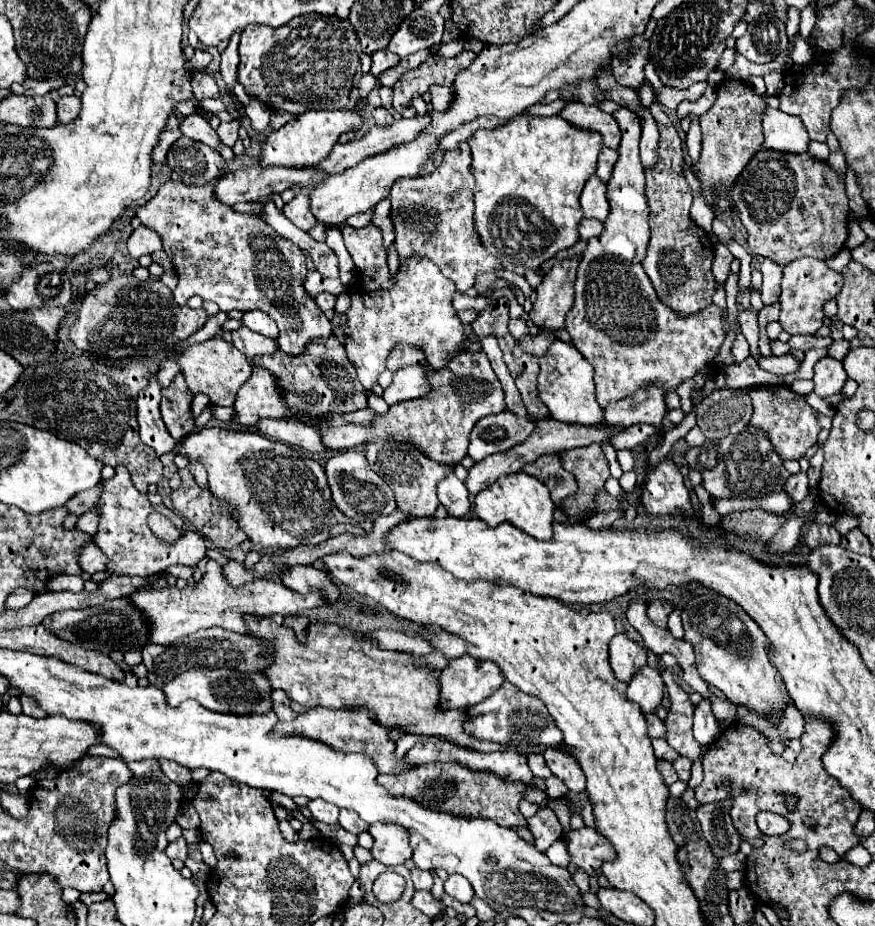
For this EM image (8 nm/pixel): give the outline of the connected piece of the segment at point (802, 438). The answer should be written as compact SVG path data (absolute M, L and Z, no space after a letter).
M787 384L753 386L747 388L747 394L753 402L753 416L749 420L749 426L763 430L783 460L799 460L801 456L805 456L805 452L817 442L817 436L821 432L815 408L807 404L807 396L793 392Z

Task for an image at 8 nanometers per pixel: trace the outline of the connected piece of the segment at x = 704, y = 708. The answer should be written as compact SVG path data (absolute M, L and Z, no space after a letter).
M703 700L701 704L697 704L695 718L693 718L693 730L695 730L695 740L701 746L709 746L721 734L717 718L711 712L709 700Z

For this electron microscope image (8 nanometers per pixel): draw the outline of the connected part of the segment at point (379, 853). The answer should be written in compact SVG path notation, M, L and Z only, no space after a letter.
M373 824L369 834L375 838L371 854L377 862L387 866L405 864L413 858L413 850L409 844L409 832L397 824Z

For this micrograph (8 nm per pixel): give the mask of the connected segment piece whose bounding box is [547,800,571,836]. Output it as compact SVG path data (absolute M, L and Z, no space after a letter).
M549 800L547 806L551 808L563 828L563 835L566 836L570 829L571 813L565 800Z

